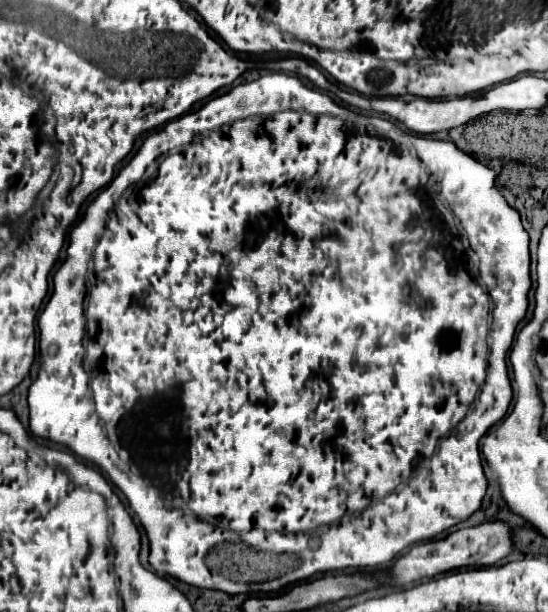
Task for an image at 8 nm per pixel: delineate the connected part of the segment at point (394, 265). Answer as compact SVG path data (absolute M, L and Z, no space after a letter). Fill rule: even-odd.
M268 73L268 75L264 75L264 77L260 77L260 79L256 79L256 81L252 81L252 83L244 83L244 85L238 85L238 87L234 87L234 89L232 89L232 91L228 91L228 93L226 93L226 95L220 95L220 97L216 97L216 99L210 99L210 101L208 101L208 103L204 103L204 105L202 105L202 107L200 107L200 109L198 109L198 111L194 111L194 113L186 113L186 115L182 115L182 117L178 117L178 119L174 119L174 121L170 121L170 123L168 123L168 125L166 125L166 127L162 127L162 129L160 129L160 131L156 131L156 133L152 133L152 135L148 135L148 137L146 137L146 141L144 141L144 143L142 143L142 147L140 147L140 149L138 149L138 153L136 153L136 155L134 155L134 157L132 157L132 159L130 159L130 161L128 161L128 165L126 165L126 167L124 167L124 169L122 169L122 171L120 171L120 173L118 173L118 175L116 175L116 179L112 179L112 183L110 183L110 185L108 185L108 187L104 187L104 189L102 189L102 191L100 191L100 193L98 193L98 195L96 195L96 199L94 199L94 201L92 201L92 203L90 203L90 207L88 207L88 209L86 209L86 213L84 213L84 219L82 219L82 221L80 221L80 223L78 223L78 225L74 225L74 229L72 229L72 231L70 231L70 245L68 245L68 251L66 251L66 253L68 253L68 255L66 255L66 261L64 261L64 263L62 263L62 267L60 267L60 269L58 269L58 271L56 271L56 275L54 275L54 289L52 289L52 295L50 295L50 299L48 299L48 303L46 303L46 306L45 306L45 308L44 308L44 311L41 311L41 313L40 313L40 314L39 314L39 316L38 316L38 327L40 327L40 373L38 373L38 379L36 379L36 381L34 381L34 383L32 383L32 387L30 387L30 393L28 393L28 405L30 405L30 429L32 429L32 433L36 433L36 435L40 435L40 437L46 437L46 439L52 439L52 441L56 441L56 443L60 443L60 445L64 445L64 447L68 447L68 449L70 449L70 451L72 451L72 453L74 453L74 455L78 455L78 457L80 457L80 459L84 459L84 461L90 461L90 463L94 463L94 465L98 465L98 467L100 467L100 469L102 469L102 471L104 471L104 473L106 473L106 475L108 475L108 477L110 477L110 481L112 481L112 483L114 483L114 485L116 485L116 487L118 487L118 489L120 489L120 491L122 491L122 493L124 493L124 495L126 495L126 499L128 499L128 505L130 505L130 509L132 509L132 511L134 511L134 513L136 513L136 517L138 517L138 519L140 519L140 523L142 523L142 527L144 527L144 529L146 529L146 533L148 533L148 539L150 539L150 557L148 557L148 561L150 561L150 565L152 565L152 567L154 567L154 569L156 569L156 571L158 571L158 573L162 573L162 575L170 575L170 577L176 577L176 579L178 579L178 581L182 581L182 583L190 583L190 585L198 585L198 587L200 587L200 589L216 589L216 591L224 591L224 593L228 593L228 595L238 595L238 593L248 593L248 595L250 595L250 593L278 593L278 591L282 591L282 589L286 589L286 587L290 587L290 585L294 585L294 583L298 583L298 581L304 581L304 579L310 579L310 577L314 577L314 575L316 575L316 573L334 573L334 571L342 571L342 569L360 569L360 567L380 567L380 565L388 565L388 563L390 563L390 561L394 561L394 559L396 559L396 557L398 557L398 555L400 555L400 553L402 553L402 551L404 551L404 549L406 549L406 547L410 547L410 545L414 545L414 543L422 543L422 541L430 541L430 539L434 539L434 537L438 537L438 535L440 535L440 533L444 533L444 531L446 531L446 529L450 529L450 527L454 527L454 525L458 525L458 523L462 523L462 521L466 521L466 519L468 519L468 517L470 517L470 515L472 515L472 513L474 513L474 511L478 511L478 509L480 509L480 503L482 503L482 499L484 499L484 495L486 495L486 489L488 489L488 479L486 479L486 475L484 475L484 469L482 469L482 461L480 461L480 453L478 453L478 439L480 439L480 437L482 437L482 435L484 435L484 433L486 433L486 431L488 431L488 429L490 429L490 427L492 427L492 425L494 425L494 423L496 423L496 421L500 421L500 419L502 419L502 417L504 417L504 415L506 415L506 411L508 411L508 407L510 407L510 401L512 401L512 385L510 385L510 379L508 379L508 369L506 369L506 351L508 351L508 349L510 349L510 345L512 345L512 339L514 339L514 333L516 333L516 327L518 327L518 323L520 323L520 321L522 321L522 319L524 319L524 317L526 317L526 311L528 311L528 293L530 293L530 287L532 287L532 281L530 281L530 249L528 249L528 233L526 233L526 229L524 229L524 227L522 227L522 221L520 221L520 215L518 215L518 211L516 211L516 209L512 209L512 207L510 207L510 205L508 205L508 203L506 203L506 199L504 199L504 197L502 197L502 195L500 195L500 193L498 193L498 189L496 189L496 185L494 185L494 181L496 181L496 173L494 173L494 171L492 171L492 169L488 169L488 167L486 167L486 165L482 165L482 163L480 163L480 161L476 161L476 159L474 159L474 157L470 157L470 155L466 155L466 153L464 153L464 151L460 151L460 149L458 149L458 147L456 147L456 145L454 145L454 143L452 143L452 141L442 141L442 139L426 139L426 137L422 137L422 135L410 135L410 137L408 137L408 139L410 139L410 143L412 143L412 145L414 145L414 149L416 149L416 153L418 153L418 157L420 157L420 159L418 159L418 157L416 157L416 153L410 153L410 149L412 149L412 145L406 145L406 141L408 141L408 139L406 139L406 137L404 137L404 135L402 135L402 133L398 133L398 131L400 131L400 129L398 129L398 127L396 127L396 125L394 125L394 123L392 123L392 122L390 122L390 121L388 121L388 120L384 120L384 119L372 119L372 117L366 117L366 115L356 115L356 113L352 113L352 111L350 111L350 109L346 109L346 111L348 111L348 113L346 113L346 115L338 115L338 113L342 113L342 107L340 107L340 105L336 105L336 103L334 103L334 101L332 101L332 99L330 99L330 97L328 97L328 95L324 95L324 93L320 93L320 91L312 91L312 89L308 89L308 87L304 87L304 85L302 85L302 83L300 83L300 81L298 81L298 79L296 79L296 77L292 77L292 75L284 75L284 73ZM386 124L388 124L388 125L387 125L387 126L388 126L388 128L394 128L394 131L388 131L388 132L394 132L394 133L386 133L386 138L385 138L385 137L384 137L384 135L382 135L382 133L384 133L384 132L387 132L387 130L386 130L386 131L384 131L384 126L386 126ZM148 167L154 167L154 169L156 169L156 173L152 173L152 175L146 175L146 171L148 171ZM424 189L425 189L425 191L426 191L426 193L427 193L427 197L428 197L428 198L429 198L429 200L430 200L430 203L432 203L432 206L433 206L433 208L434 208L434 209L439 209L439 210L437 210L437 213L438 213L438 214L439 214L439 215L438 215L438 217L439 217L439 218L440 218L440 219L441 219L441 221L442 221L442 222L443 222L443 223L444 223L444 224L445 224L445 226L446 226L446 228L447 228L447 224L448 224L448 235L434 235L434 231L432 231L432 227L430 227L430 223L428 223L428 217L426 217L426 209L424 209ZM90 257L92 257L92 263L94 263L94 265L92 265L92 271L90 271L90 275L88 275L88 281L90 281L90 299L88 299L88 309L86 309L86 317L84 317L84 295L86 295L86 271L88 271L88 261L90 261ZM479 267L480 267L480 279L482 279L482 283L484 283L484 285L486 285L486 289L488 289L488 291L487 291L487 290L486 290L486 289L485 289L485 288L483 288L483 287L482 287L482 286L481 286L481 285L478 285L478 283L476 283L476 277L478 277L478 274L479 274ZM86 321L88 321L88 335L86 335L86 349L84 349L84 345L82 345L82 339L84 339L84 333L86 333ZM86 373L88 373L88 375L90 375L90 385L92 385L92 389L94 389L94 397L92 397L92 395L91 395L91 391L92 391L92 389L90 389L90 385L88 385L88 381L86 381ZM132 385L148 385L148 387L146 387L146 391L132 391Z

